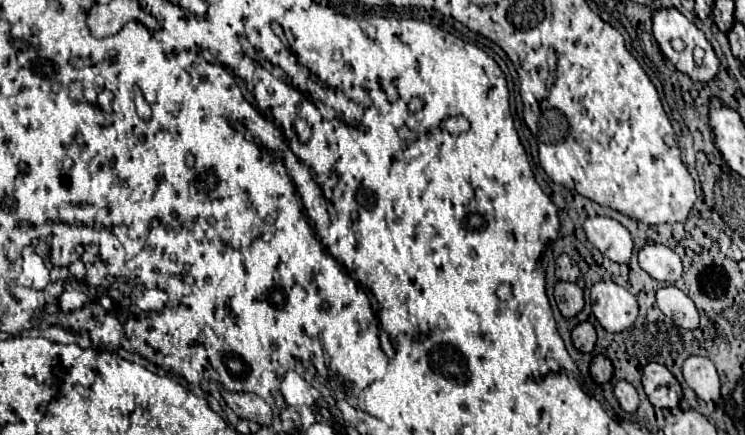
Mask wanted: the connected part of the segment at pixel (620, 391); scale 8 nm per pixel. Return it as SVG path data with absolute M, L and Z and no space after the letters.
M618 381L614 385L614 395L616 395L616 399L624 411L634 413L638 409L638 393L628 381Z

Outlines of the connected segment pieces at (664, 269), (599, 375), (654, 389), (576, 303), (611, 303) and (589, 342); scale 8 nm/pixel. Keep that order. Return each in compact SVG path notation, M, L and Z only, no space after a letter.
M644 245L638 253L640 267L654 279L674 283L682 275L680 257L664 245Z
M596 355L590 363L590 375L596 383L608 383L612 379L612 363L604 355Z
M648 363L642 371L642 385L648 401L654 407L676 407L682 397L682 387L676 377L660 363Z
M558 281L554 285L554 299L556 305L560 309L560 313L570 319L576 313L582 311L584 307L584 299L582 299L582 289L576 283L566 283L566 281Z
M614 281L594 283L590 289L590 299L592 313L596 315L598 323L610 333L620 333L628 329L638 317L636 297Z
M580 323L574 327L572 331L572 343L578 351L582 353L590 353L594 349L594 343L596 343L596 331L590 323Z

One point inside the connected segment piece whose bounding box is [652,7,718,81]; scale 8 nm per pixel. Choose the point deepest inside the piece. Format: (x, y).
(677, 37)

